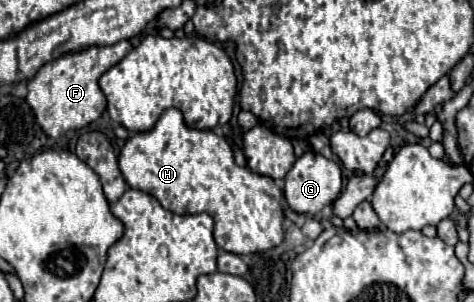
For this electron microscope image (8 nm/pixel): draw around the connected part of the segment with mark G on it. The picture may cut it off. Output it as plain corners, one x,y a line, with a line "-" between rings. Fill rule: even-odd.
306,152
302,154
296,164
290,168
290,172
286,174
284,178
284,198
286,198
286,204
298,212
298,214
306,214
306,216
316,216
320,214
320,210
328,204
332,204
338,196
340,196
340,190
342,190
342,170
340,166
330,160
330,158
324,158
322,154
316,154
316,152

